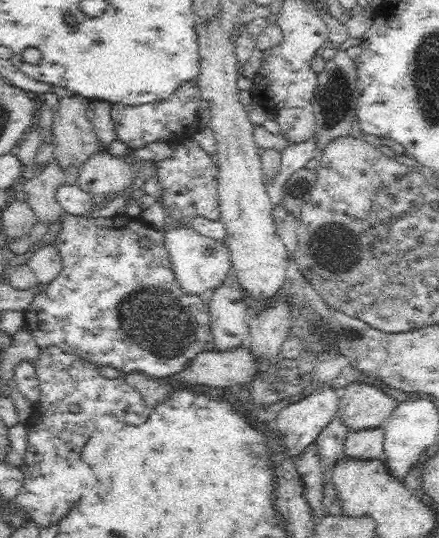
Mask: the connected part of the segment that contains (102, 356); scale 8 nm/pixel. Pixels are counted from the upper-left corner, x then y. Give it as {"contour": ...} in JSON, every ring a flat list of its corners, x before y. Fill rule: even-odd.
{"contour":[[67,214,54,243,61,251,62,271,48,283,37,282,34,303,30,307,30,310,38,311,40,323,36,331,46,335,46,345,80,352,94,362,116,367,123,373,140,368,151,377,170,377,182,374,186,365,206,349,208,341,213,340,209,304,200,294,192,293,180,284,162,230,124,214,94,219]]}

